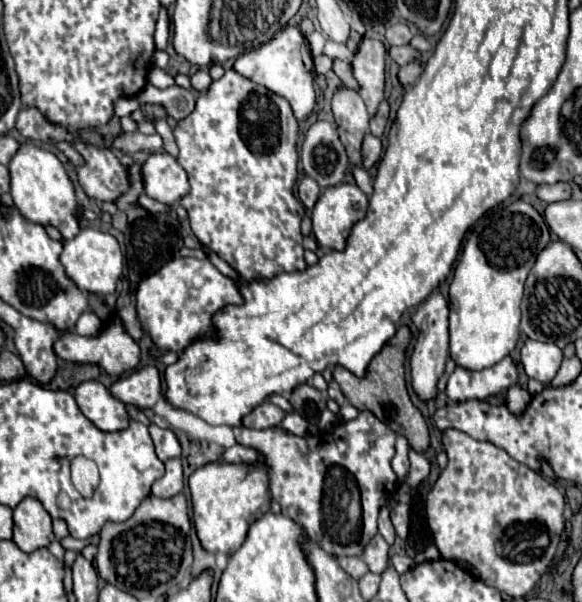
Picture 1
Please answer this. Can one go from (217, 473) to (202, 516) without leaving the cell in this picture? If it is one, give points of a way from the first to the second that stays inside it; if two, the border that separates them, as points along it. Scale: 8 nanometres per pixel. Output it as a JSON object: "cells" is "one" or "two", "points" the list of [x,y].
{"cells":"one","points":[[204,509]]}

